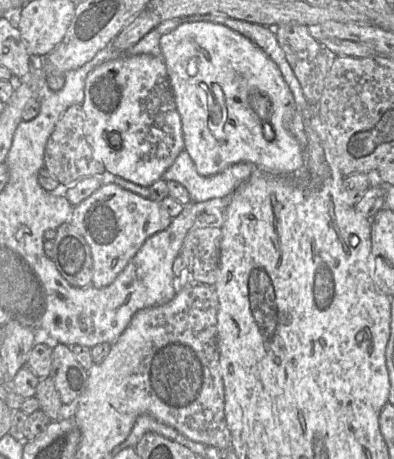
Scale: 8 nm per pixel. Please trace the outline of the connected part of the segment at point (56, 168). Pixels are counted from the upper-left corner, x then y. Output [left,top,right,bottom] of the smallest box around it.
[44,104,106,187]

